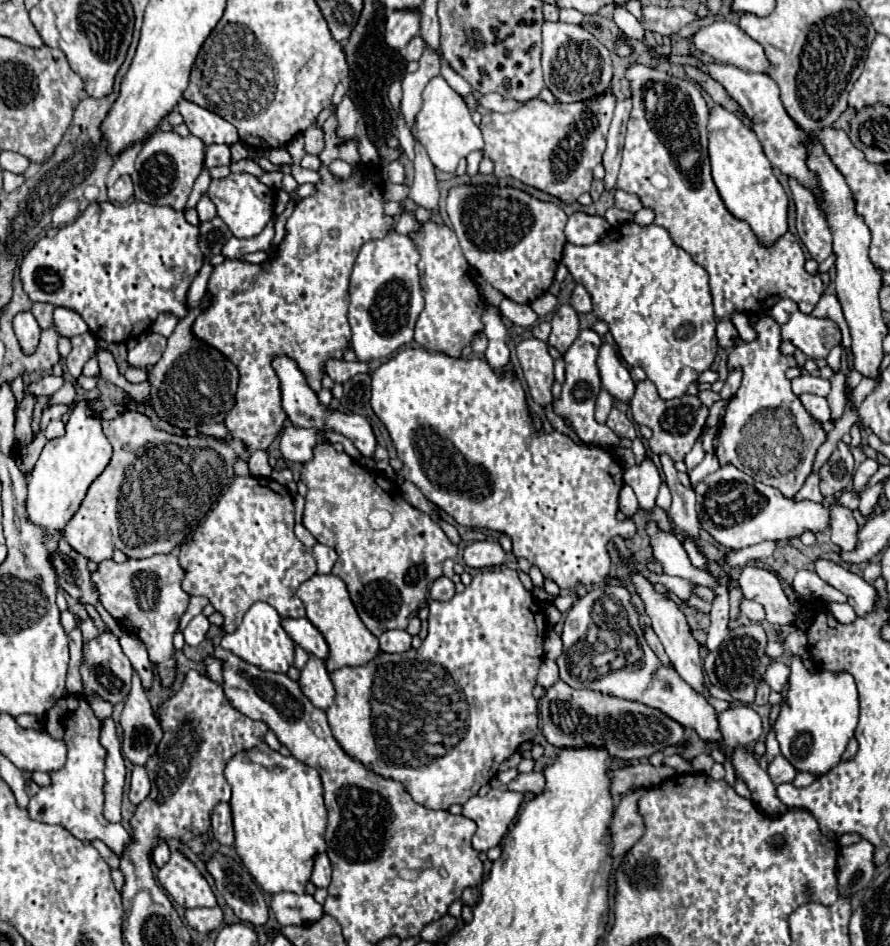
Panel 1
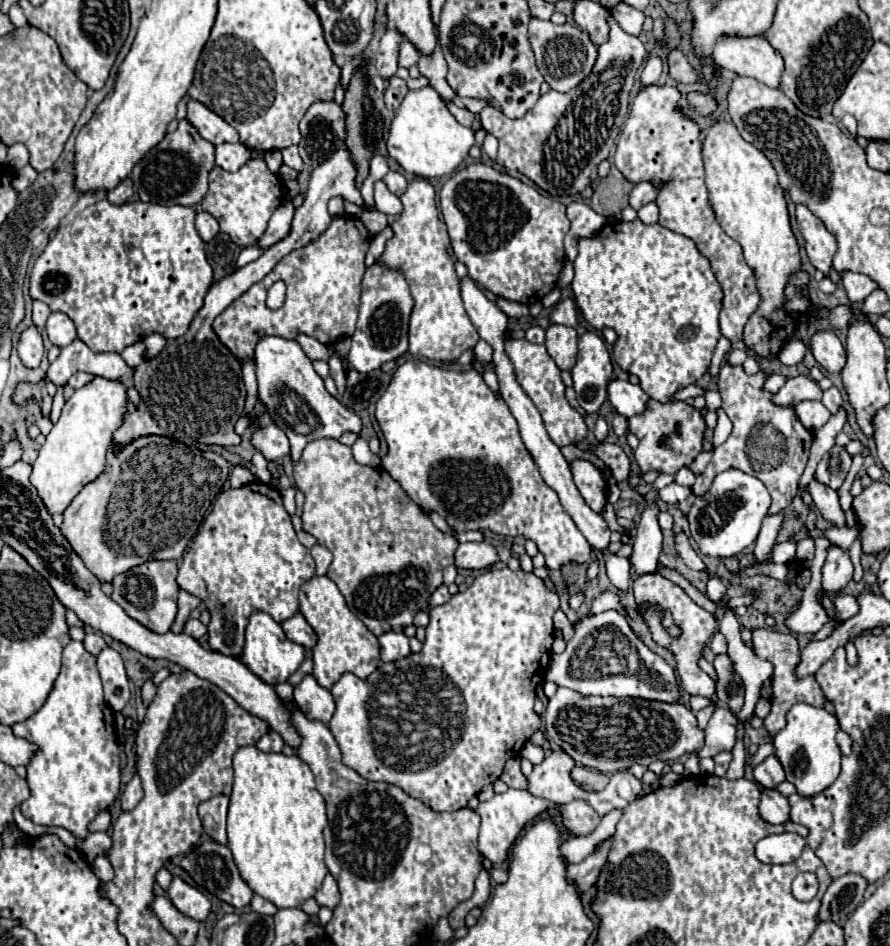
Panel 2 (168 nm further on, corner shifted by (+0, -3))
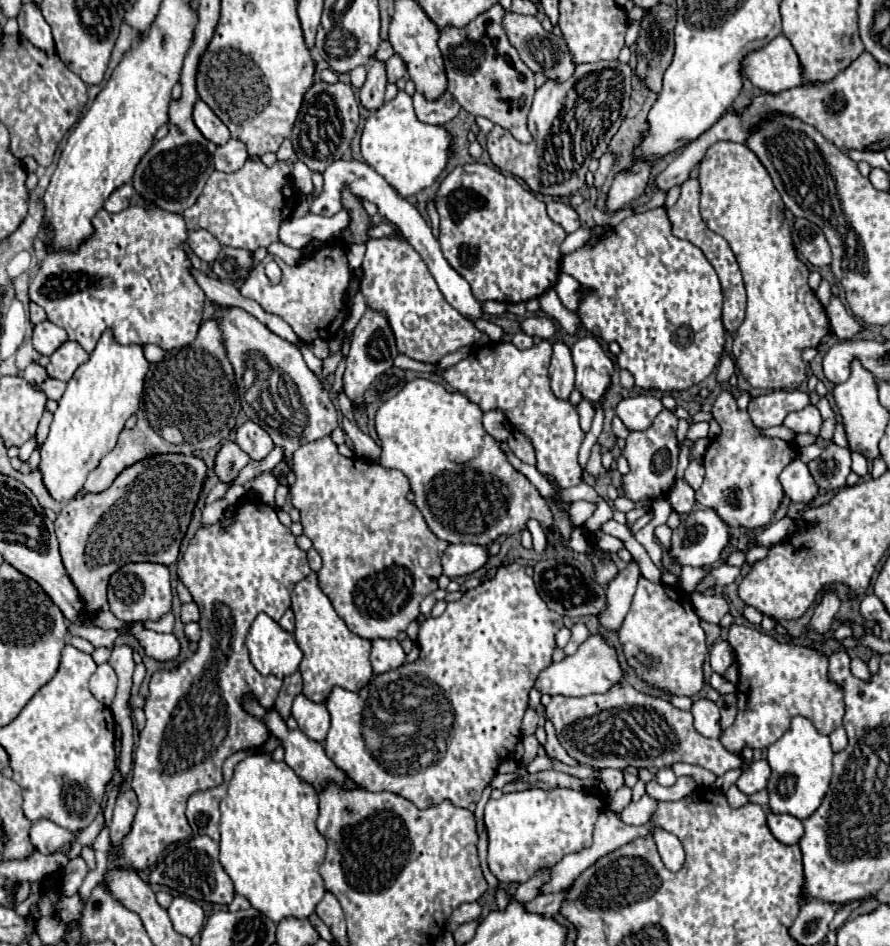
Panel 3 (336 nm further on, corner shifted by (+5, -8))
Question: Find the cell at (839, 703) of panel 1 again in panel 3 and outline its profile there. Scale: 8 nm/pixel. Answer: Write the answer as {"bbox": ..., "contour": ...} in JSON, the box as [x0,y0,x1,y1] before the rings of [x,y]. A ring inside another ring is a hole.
{"bbox":[766,718,834,820],"contour":[[[792,718],[790,730],[768,748],[766,760],[772,770],[770,782],[766,786],[770,798],[768,808],[774,814],[790,814],[798,820],[804,820],[814,814],[814,810],[818,810],[822,798],[830,788],[832,756],[834,752],[830,748],[830,740],[822,736],[808,718]]]}

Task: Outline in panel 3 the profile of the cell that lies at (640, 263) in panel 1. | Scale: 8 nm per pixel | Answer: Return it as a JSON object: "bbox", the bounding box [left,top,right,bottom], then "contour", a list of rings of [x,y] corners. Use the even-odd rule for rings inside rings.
{"bbox":[562,208,726,392],"contour":[[[664,208],[624,218],[614,234],[596,246],[586,244],[564,256],[562,272],[574,276],[586,290],[590,290],[578,308],[578,316],[584,328],[596,338],[614,338],[620,344],[622,352],[618,364],[632,372],[638,388],[662,392],[688,390],[700,384],[718,366],[726,330],[722,326],[722,288],[716,270],[700,248],[672,234],[672,224]]]}

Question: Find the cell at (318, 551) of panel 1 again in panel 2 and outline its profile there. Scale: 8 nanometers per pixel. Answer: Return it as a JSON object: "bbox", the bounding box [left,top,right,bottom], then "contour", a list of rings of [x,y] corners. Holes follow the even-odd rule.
{"bbox":[311,545,333,575],"contour":[[[315,545],[311,549],[311,557],[317,563],[317,575],[325,575],[327,573],[327,567],[331,565],[331,559],[333,559],[331,551],[327,547],[323,547],[323,545]]]}

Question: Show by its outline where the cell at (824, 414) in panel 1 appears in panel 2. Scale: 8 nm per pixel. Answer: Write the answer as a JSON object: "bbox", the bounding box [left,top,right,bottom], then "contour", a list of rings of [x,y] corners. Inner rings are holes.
{"bbox":[795,401,831,431],"contour":[[[801,401],[797,407],[795,407],[795,413],[797,417],[801,419],[801,423],[809,429],[809,431],[815,431],[819,429],[821,425],[825,425],[831,417],[829,409],[821,403],[821,401]]]}

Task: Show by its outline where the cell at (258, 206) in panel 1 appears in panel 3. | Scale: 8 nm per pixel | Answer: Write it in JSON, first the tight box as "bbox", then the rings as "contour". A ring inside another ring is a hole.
{"bbox":[182,158,298,250],"contour":[[[254,158],[246,160],[246,164],[234,174],[214,170],[196,204],[182,214],[188,232],[208,230],[222,246],[246,250],[256,250],[278,242],[280,224],[292,216],[298,204],[298,196],[290,182],[292,168],[294,162],[276,162],[268,168],[262,160]]]}

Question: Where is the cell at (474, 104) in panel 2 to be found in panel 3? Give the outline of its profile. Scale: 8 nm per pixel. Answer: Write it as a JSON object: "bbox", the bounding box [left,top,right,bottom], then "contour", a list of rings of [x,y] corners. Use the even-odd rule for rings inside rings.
{"bbox":[412,92,460,124],"contour":[[[418,92],[412,96],[412,100],[414,100],[414,112],[418,114],[418,120],[426,122],[426,124],[450,122],[458,114],[458,110],[460,110],[458,102],[452,98],[450,92],[446,92],[438,102],[428,102]]]}

